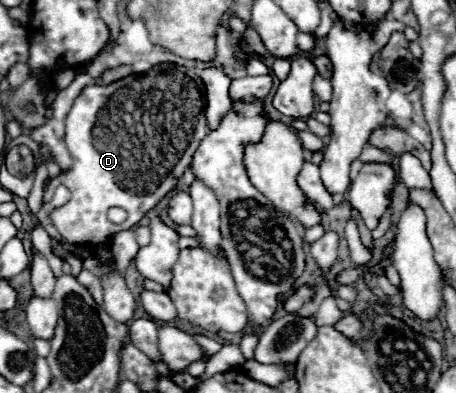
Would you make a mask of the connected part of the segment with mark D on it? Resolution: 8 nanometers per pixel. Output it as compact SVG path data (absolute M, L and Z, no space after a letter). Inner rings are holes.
M160 64L154 66L148 74L132 74L108 86L86 86L66 116L66 148L72 156L72 168L62 170L56 178L52 178L50 188L44 194L44 202L50 202L54 190L60 184L72 192L70 202L52 210L52 222L56 230L70 244L108 248L112 236L136 226L142 216L178 184L206 134L208 126L204 120L204 84L192 68ZM112 206L120 206L128 212L124 224L112 224L106 218L106 212Z

